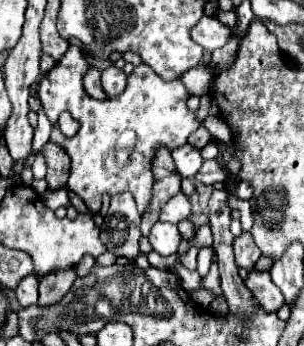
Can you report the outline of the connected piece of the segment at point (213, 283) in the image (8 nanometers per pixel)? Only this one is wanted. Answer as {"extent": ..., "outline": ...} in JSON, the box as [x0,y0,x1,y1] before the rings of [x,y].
{"extent":[201,262,221,294],"outline":[[[213,262],[209,274],[201,278],[201,288],[203,290],[211,290],[215,294],[221,294],[221,290],[219,290],[219,270],[217,270],[217,262]]]}

